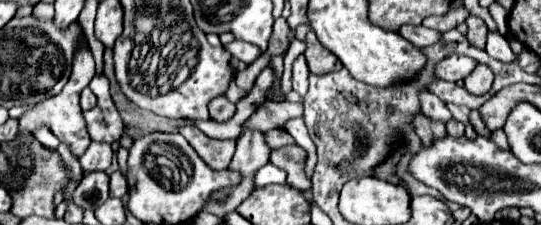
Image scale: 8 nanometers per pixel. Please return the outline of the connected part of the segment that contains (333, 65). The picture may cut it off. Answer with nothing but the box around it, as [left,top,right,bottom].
[306,30,342,74]

